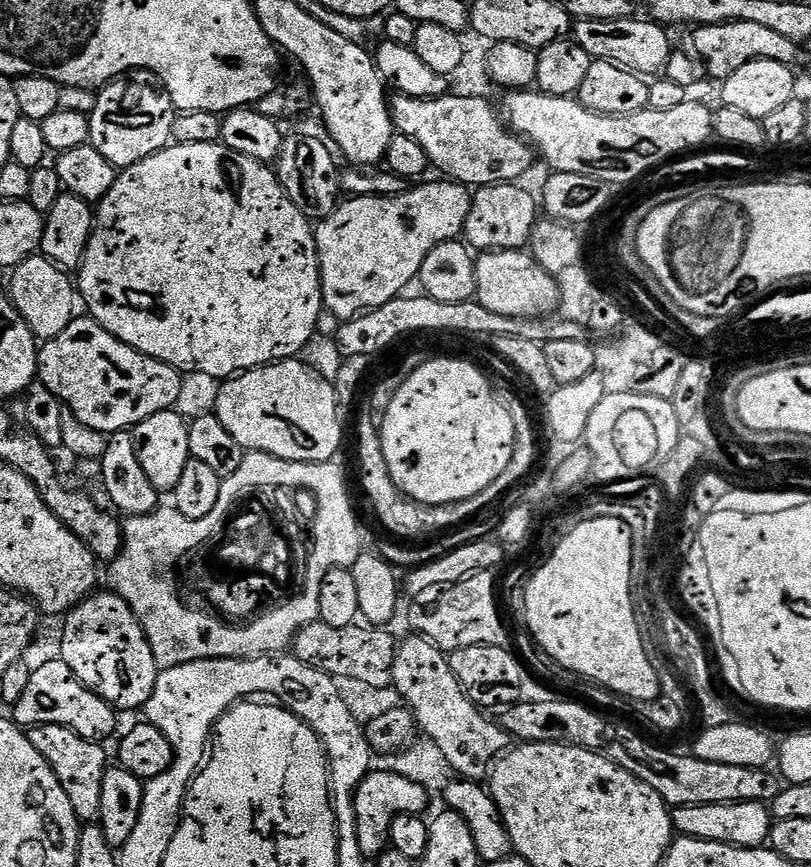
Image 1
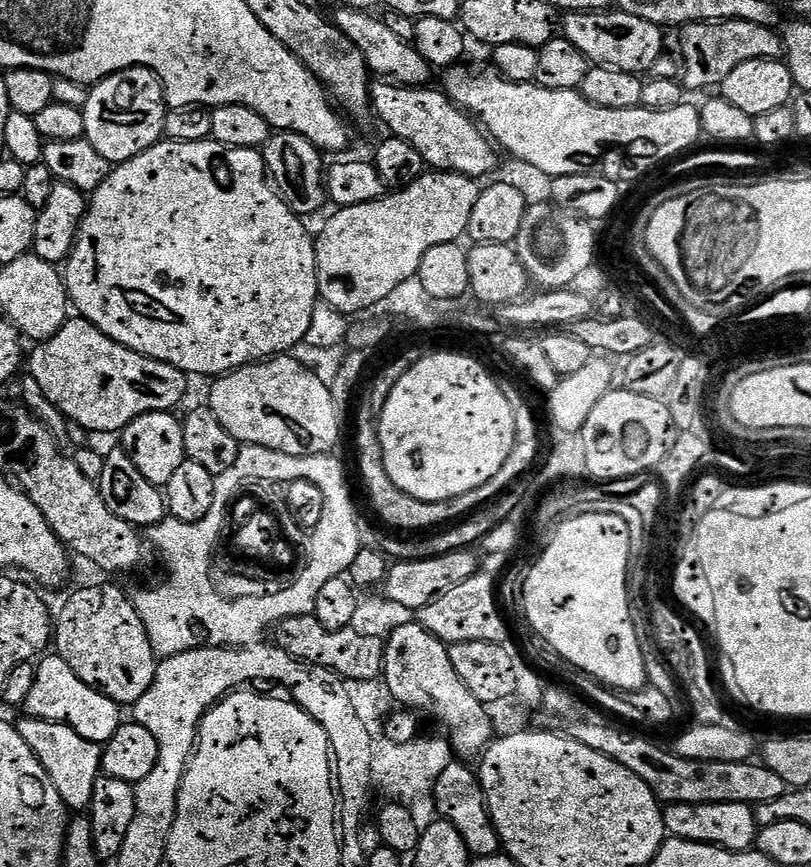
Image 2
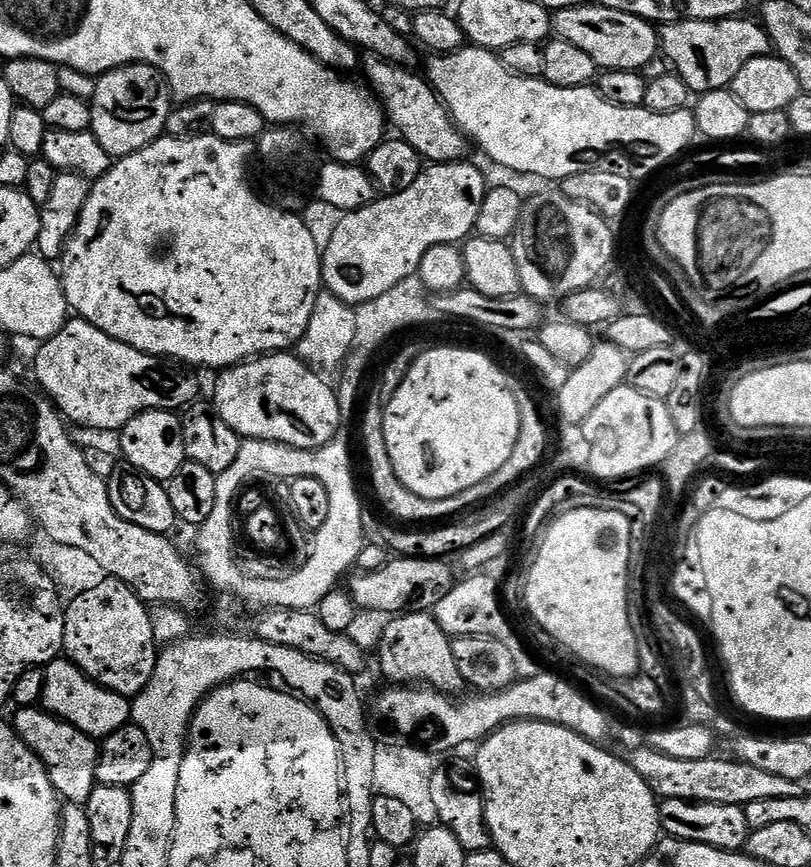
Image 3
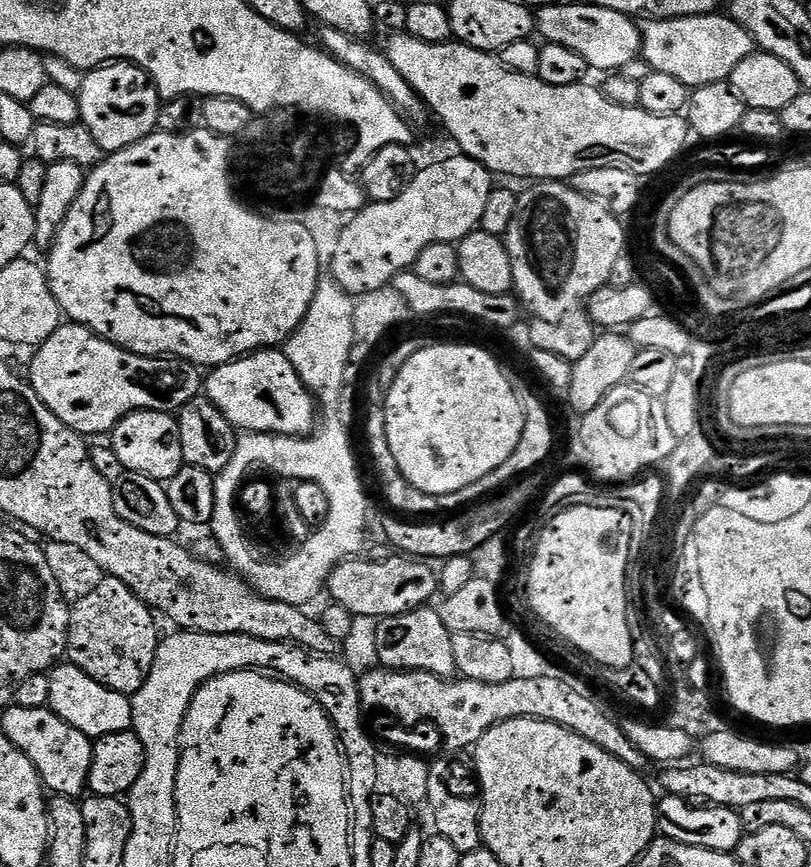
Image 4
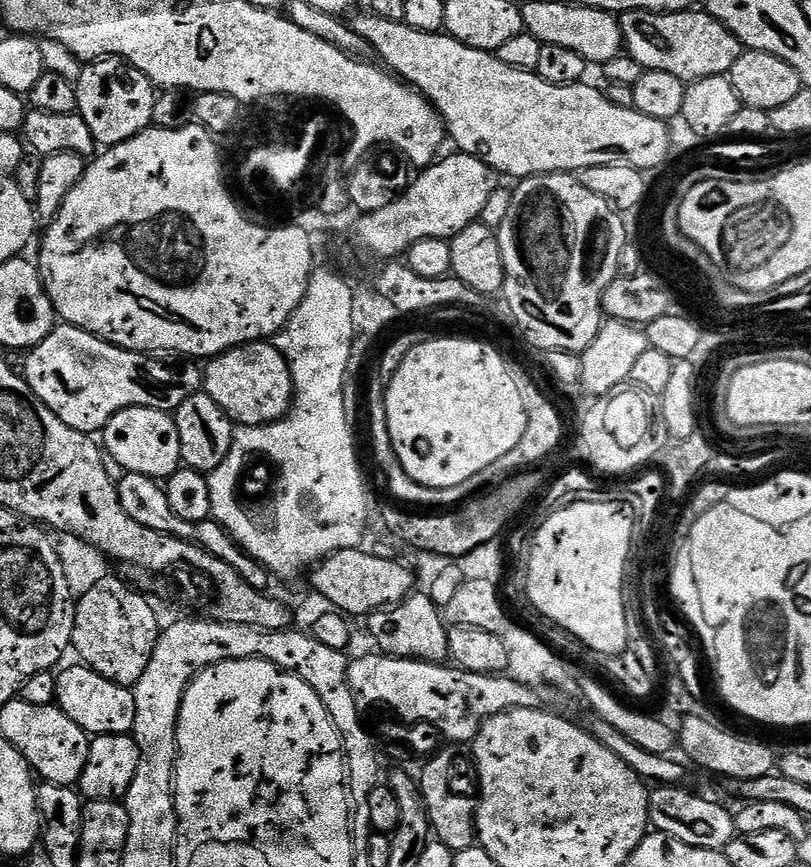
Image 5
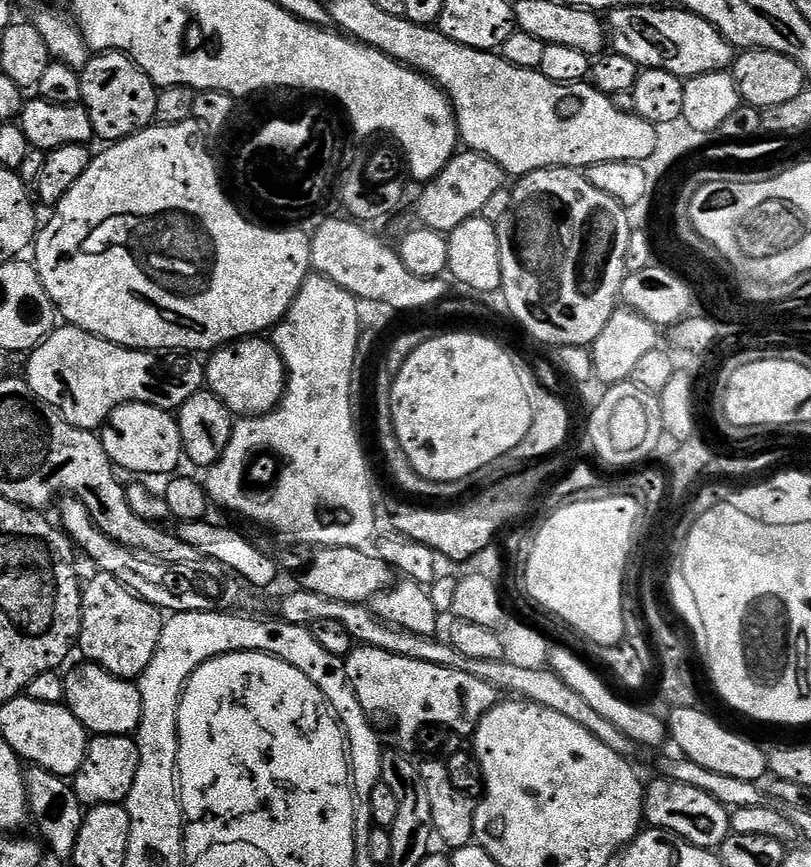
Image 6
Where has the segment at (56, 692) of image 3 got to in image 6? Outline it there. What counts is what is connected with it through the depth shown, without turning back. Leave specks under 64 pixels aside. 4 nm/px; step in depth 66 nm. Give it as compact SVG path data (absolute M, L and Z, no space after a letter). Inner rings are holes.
M80 662L64 676L64 704L89 733L102 736L127 736L140 726L142 698L139 687L91 662Z

